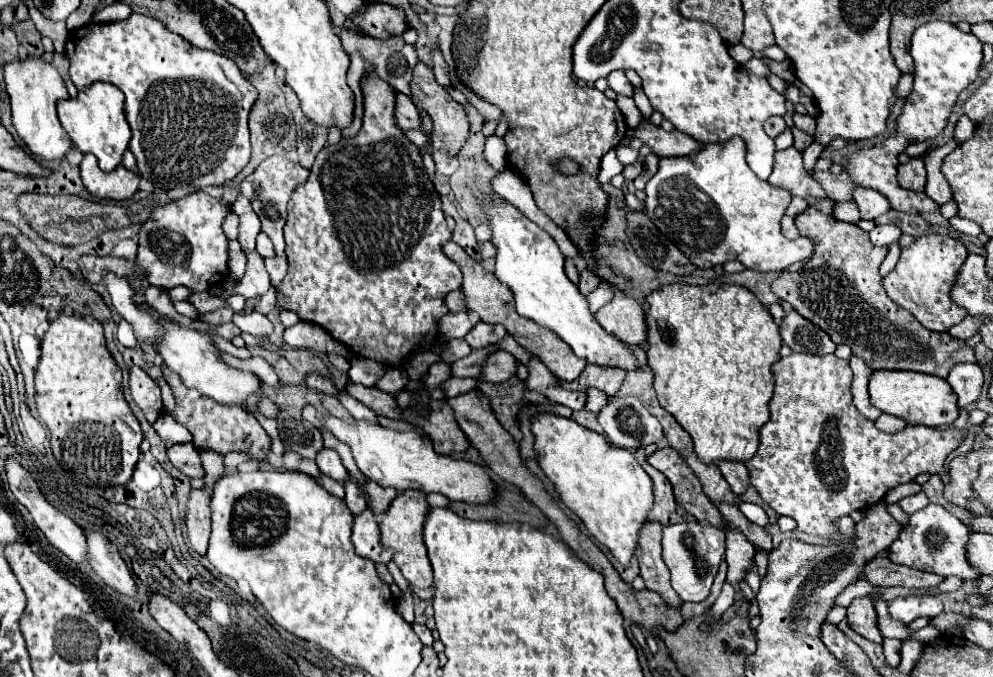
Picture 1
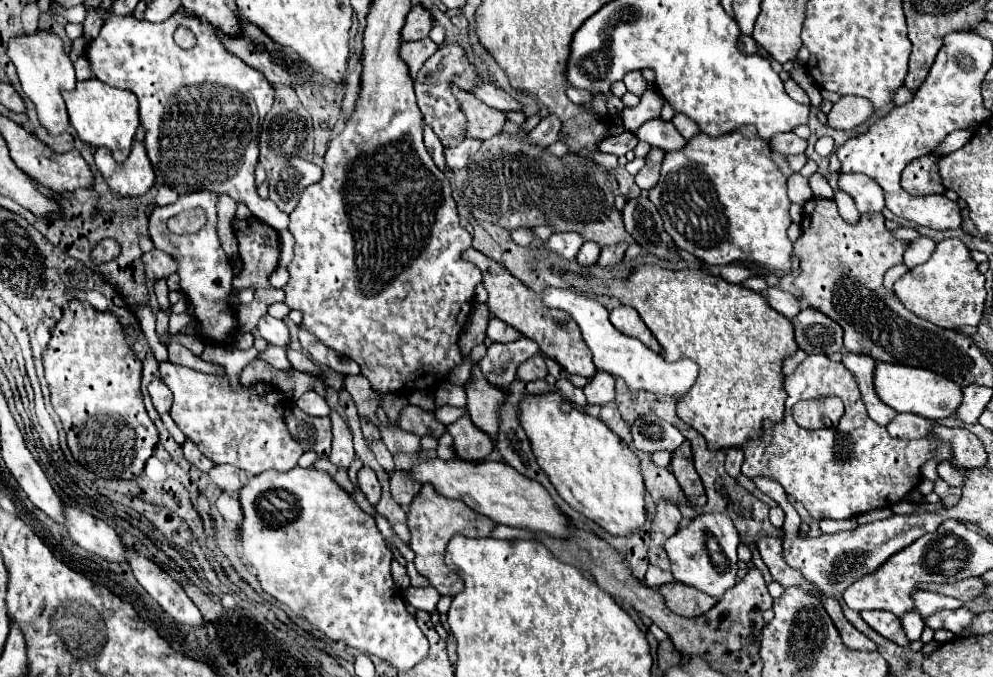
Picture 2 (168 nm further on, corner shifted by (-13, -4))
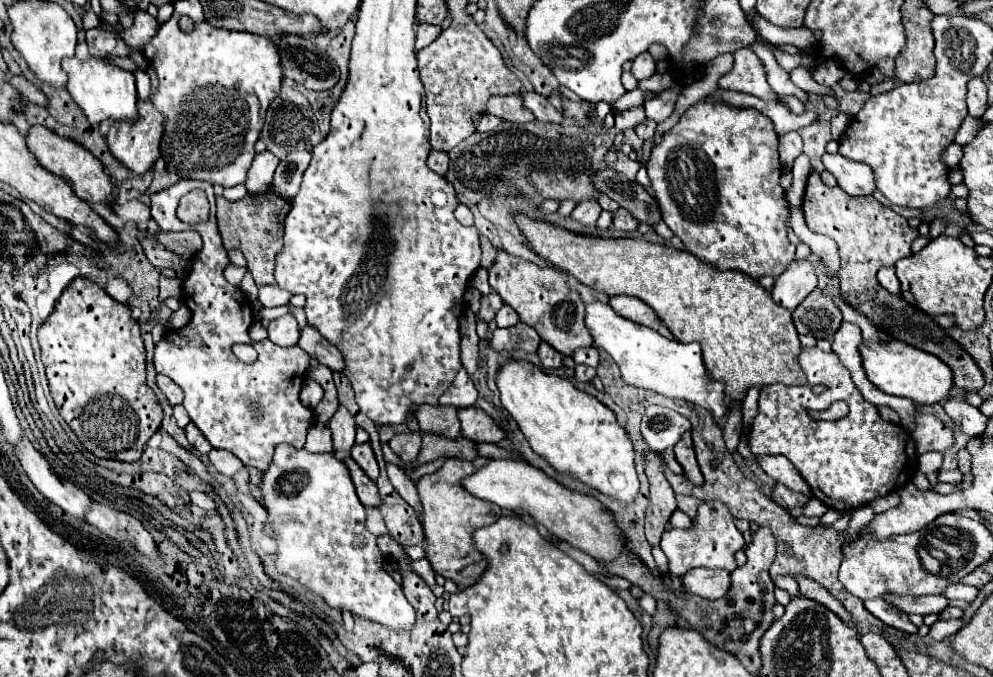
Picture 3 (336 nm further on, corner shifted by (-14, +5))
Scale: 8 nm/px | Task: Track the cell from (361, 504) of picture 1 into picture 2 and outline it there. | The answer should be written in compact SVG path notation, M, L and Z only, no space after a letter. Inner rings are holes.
M363 467L363 469L359 471L359 475L357 475L357 483L359 483L363 495L367 497L367 501L375 507L375 505L379 503L379 497L381 497L381 485L379 485L373 469Z

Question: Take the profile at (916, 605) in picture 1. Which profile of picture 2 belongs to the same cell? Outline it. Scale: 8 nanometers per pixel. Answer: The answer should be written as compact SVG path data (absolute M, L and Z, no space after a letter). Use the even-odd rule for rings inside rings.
M917 591L913 593L913 603L915 603L915 611L927 619L937 611L943 609L959 609L963 607L963 603L959 599L947 597L947 595L939 595L939 593L929 593L929 591Z

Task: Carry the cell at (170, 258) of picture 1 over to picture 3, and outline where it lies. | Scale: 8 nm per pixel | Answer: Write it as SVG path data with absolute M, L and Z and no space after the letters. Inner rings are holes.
M180 180L152 194L150 200L152 218L158 222L160 230L194 230L204 242L200 256L196 256L190 266L182 292L182 302L192 310L192 318L184 328L170 330L160 342L156 342L156 372L172 378L182 388L190 420L214 448L232 452L246 466L266 470L272 462L274 448L280 442L304 448L308 428L316 422L314 412L298 398L310 356L300 346L282 348L270 342L267 329L261 322L255 322L250 327L254 320L252 304L246 302L244 292L238 286L232 286L222 274L228 264L228 252L222 246L216 226L216 200L210 182ZM196 188L204 190L210 200L210 220L202 224L184 224L176 218L176 206L184 194ZM172 334L178 338L172 338ZM236 342L252 344L258 352L258 360L252 364L240 362L232 354L232 346Z

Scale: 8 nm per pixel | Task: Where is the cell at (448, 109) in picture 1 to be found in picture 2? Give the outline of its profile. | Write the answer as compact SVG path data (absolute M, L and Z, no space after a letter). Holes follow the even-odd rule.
M453 83L449 87L451 87L451 93L457 99L461 111L465 113L465 133L463 133L463 137L487 141L503 129L505 113L487 107L485 103L475 99L471 93L459 89Z

